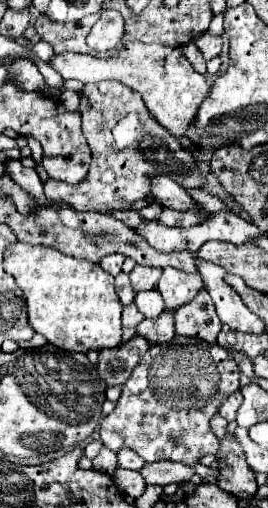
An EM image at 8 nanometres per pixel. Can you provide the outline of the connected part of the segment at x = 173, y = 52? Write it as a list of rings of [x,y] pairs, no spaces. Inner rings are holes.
[[[130,42],[112,58],[96,58],[90,54],[56,54],[50,64],[64,80],[80,80],[100,82],[100,80],[118,80],[126,84],[130,90],[138,92],[154,120],[162,128],[166,128],[176,138],[186,138],[186,132],[194,126],[198,108],[206,94],[210,92],[210,84],[206,76],[198,74],[192,64],[184,58],[180,48],[170,48],[162,44],[142,44]]]

